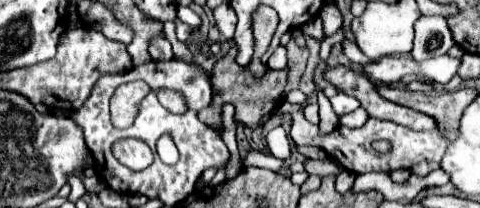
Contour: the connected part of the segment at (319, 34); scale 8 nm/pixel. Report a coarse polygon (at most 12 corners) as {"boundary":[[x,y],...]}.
{"boundary":[[321,18],[309,20],[303,32],[311,34],[313,38],[323,38],[323,26]]}

